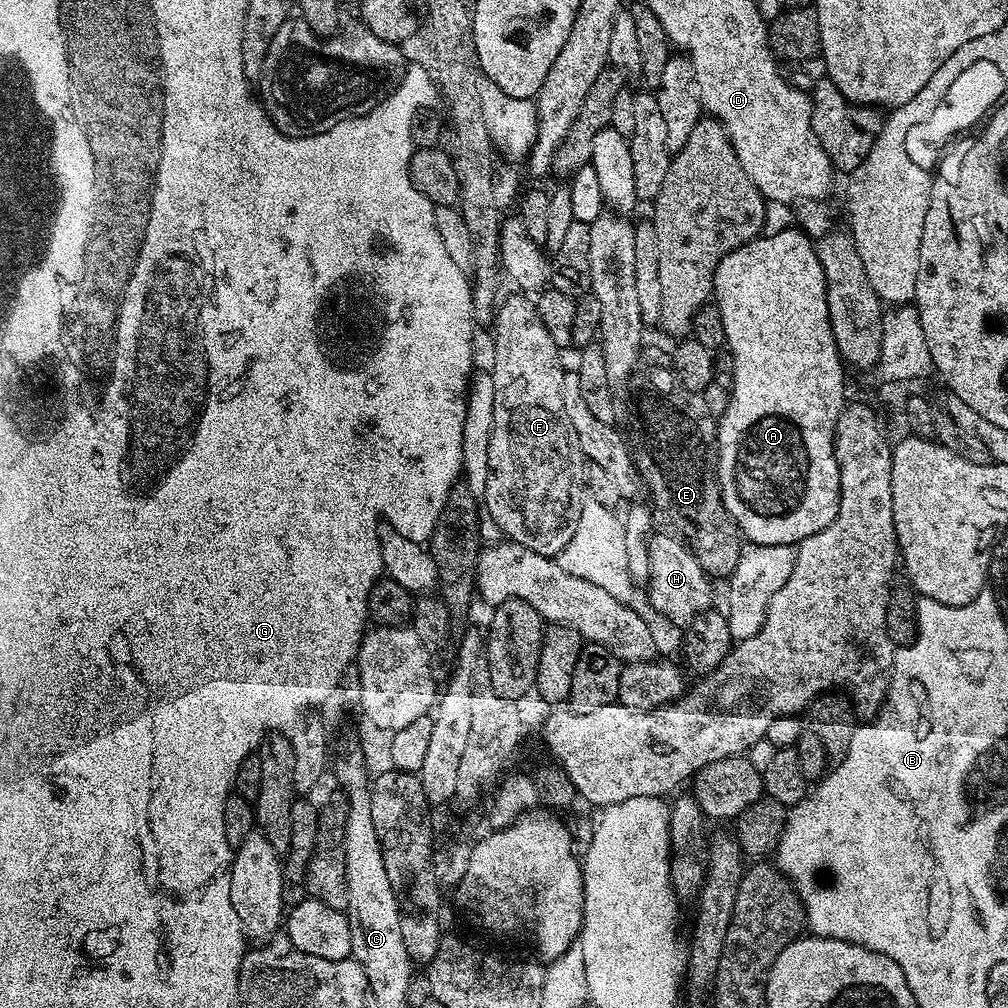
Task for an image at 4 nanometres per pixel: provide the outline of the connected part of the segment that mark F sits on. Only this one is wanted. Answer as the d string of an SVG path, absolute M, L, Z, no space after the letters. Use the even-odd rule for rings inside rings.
M515 294L499 301L494 317L494 329L496 328L496 341L492 344L492 429L488 432L488 477L484 480L484 496L482 492L482 508L487 519L495 522L497 529L504 532L509 541L521 544L530 550L534 550L543 556L559 557L560 552L574 538L574 530L578 526L580 517L580 505L582 503L582 481L584 478L585 459L582 450L578 446L578 438L574 434L574 426L570 426L570 418L566 418L566 406L562 406L562 378L565 369L560 368L561 349L557 348L554 338L542 326L542 320L538 318L538 310L535 303L527 295Z

